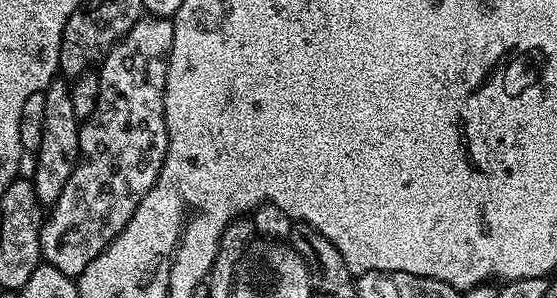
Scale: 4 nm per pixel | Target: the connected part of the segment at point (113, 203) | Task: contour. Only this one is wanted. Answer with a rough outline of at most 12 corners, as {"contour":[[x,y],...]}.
{"contour":[[175,26],[105,51],[42,259],[84,275],[163,168]]}

